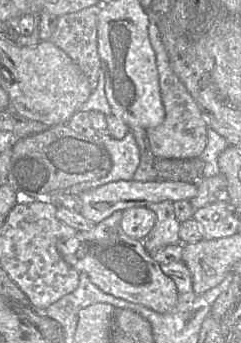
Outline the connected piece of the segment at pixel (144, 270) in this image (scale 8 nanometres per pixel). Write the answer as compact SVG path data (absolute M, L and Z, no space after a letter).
M118 210L104 219L93 228L87 231L78 231L71 238L57 239L57 249L67 264L76 269L79 273L86 273L93 284L103 292L141 304L158 313L169 313L174 310L178 302L178 287L171 276L167 275L160 267L160 264L146 250L142 240L136 240L124 233L122 230L122 216L124 210Z

